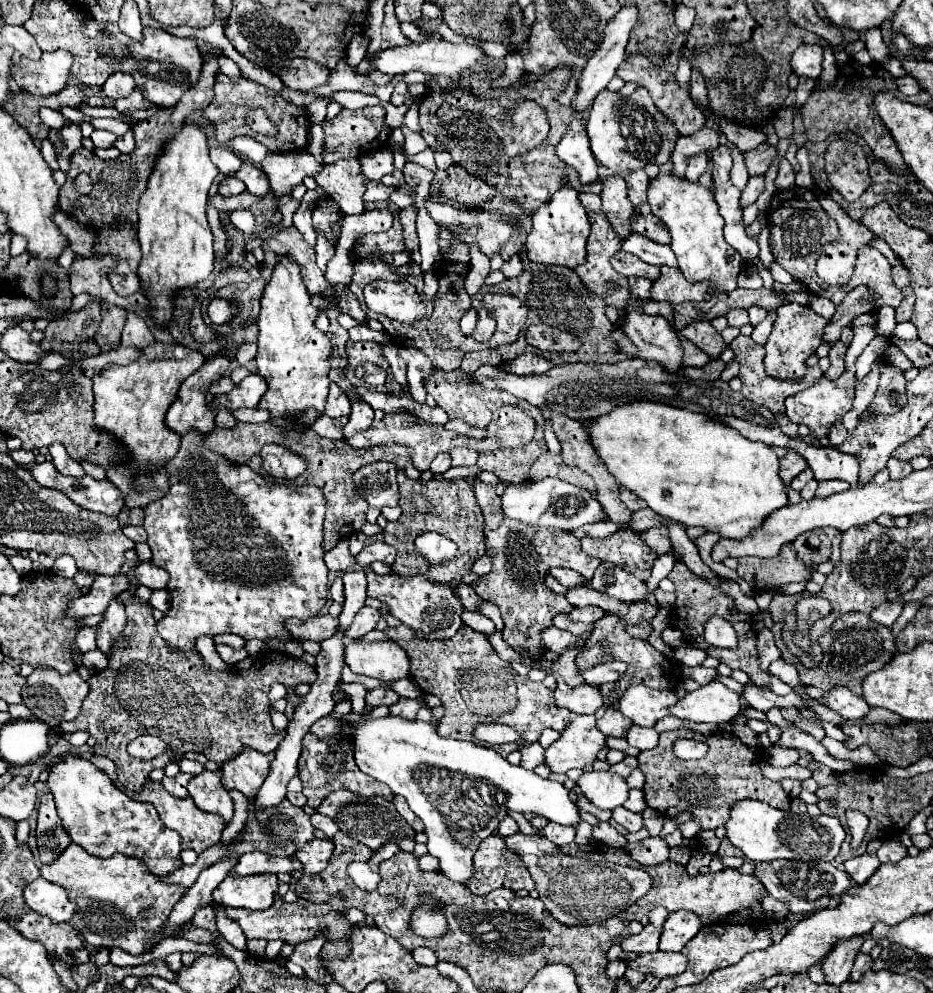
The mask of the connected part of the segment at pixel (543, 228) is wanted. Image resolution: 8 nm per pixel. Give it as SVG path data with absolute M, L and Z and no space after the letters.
M563 186L561 190L557 190L553 194L553 198L543 204L541 208L537 208L533 212L533 230L527 236L527 258L531 262L541 262L541 264L553 264L553 266L567 266L571 270L575 270L577 266L581 266L585 262L587 250L587 236L589 236L589 220L587 220L587 212L583 208L583 204L577 198L577 192L571 186Z

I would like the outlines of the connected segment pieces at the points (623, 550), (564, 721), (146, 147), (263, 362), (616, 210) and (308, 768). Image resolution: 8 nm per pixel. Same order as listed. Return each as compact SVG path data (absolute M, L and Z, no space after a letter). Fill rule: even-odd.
M619 530L609 538L583 538L581 546L585 554L603 562L613 562L643 582L649 580L653 562L657 558L657 554L647 548L639 534L631 530Z
M405 624L387 628L385 634L409 650L413 682L423 692L441 698L445 716L439 720L439 734L443 738L471 740L479 744L473 736L477 724L507 724L519 732L523 742L537 742L545 728L563 732L569 724L571 712L555 704L553 690L545 688L541 682L531 682L527 676L519 676L509 662L497 656L481 632L475 632L465 624L451 640L421 640Z
M215 52L207 54L199 82L183 94L181 102L175 108L159 110L151 118L141 120L139 124L133 126L133 134L135 134L135 142L137 144L135 144L135 150L131 154L121 154L115 160L101 160L91 150L83 148L83 150L79 150L73 156L69 178L67 178L65 186L59 192L61 208L69 216L75 216L81 224L85 224L85 226L89 226L93 230L103 226L103 224L107 224L107 222L111 222L111 220L115 220L115 218L119 218L121 214L125 218L129 218L133 224L137 222L137 202L139 202L139 196L143 194L143 188L147 188L147 180L151 176L151 164L155 162L155 156L159 154L159 148L163 146L163 140L167 140L167 136L173 136L179 128L183 128L185 120L189 118L189 114L193 110L203 110L213 100L213 84L215 84L215 76L219 74L217 58L219 58L219 54L215 54ZM83 172L91 176L91 182L93 182L93 190L91 192L101 192L101 196L89 196L89 202L79 198L79 194L73 194L73 192L77 192L75 186L73 186L73 180L75 180L75 176L79 176ZM133 192L137 192L137 196Z
M281 256L281 262L275 266L271 282L263 290L261 312L259 312L259 350L255 356L257 372L265 378L269 390L259 402L259 410L271 414L269 422L279 430L303 430L299 422L303 412L315 410L317 414L325 412L325 398L329 392L329 354L331 342L327 336L315 328L315 318L319 310L311 306L309 292L303 284L301 270L295 262Z
M611 176L603 180L603 210L607 214L607 220L615 228L615 232L623 236L631 236L631 228L627 224L631 222L631 216L635 216L635 208L627 198L627 186L621 176Z
M305 734L305 736L303 736L301 758L299 758L297 768L299 768L299 778L301 778L301 782L303 782L303 794L307 796L307 804L309 804L311 808L317 808L329 792L335 792L335 790L339 790L339 788L351 790L351 792L361 794L361 796L381 794L381 796L385 796L387 800L393 800L393 792L391 792L383 782L377 782L375 778L365 776L365 774L357 768L355 758L353 758L353 746L349 744L347 738L333 736L333 738L327 738L327 740L317 740L315 736Z

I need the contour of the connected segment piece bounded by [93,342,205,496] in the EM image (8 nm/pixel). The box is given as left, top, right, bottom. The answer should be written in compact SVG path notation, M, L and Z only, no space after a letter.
M155 342L143 348L143 356L137 362L129 366L107 366L103 372L95 374L93 424L101 432L111 432L115 440L119 440L119 444L123 444L127 454L131 456L129 464L107 470L107 478L121 490L123 496L137 490L135 480L139 476L149 476L161 470L161 466L169 462L179 450L181 436L177 436L165 426L165 414L169 406L177 400L177 392L183 380L195 374L205 364L203 360L205 356L201 352L185 348L181 344L169 346Z

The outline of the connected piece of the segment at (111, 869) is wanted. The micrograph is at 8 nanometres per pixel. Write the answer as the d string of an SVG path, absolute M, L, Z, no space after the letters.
M71 844L53 864L41 866L41 876L57 886L63 886L67 890L67 896L77 902L77 912L69 924L83 936L87 944L97 948L121 948L129 954L143 954L143 944L147 944L147 936L151 932L159 932L159 924L167 920L171 908L183 898L183 892L187 892L187 888L179 888L179 884L163 884L163 880L153 876L149 868L137 858L111 856L103 860L87 854L77 844Z

